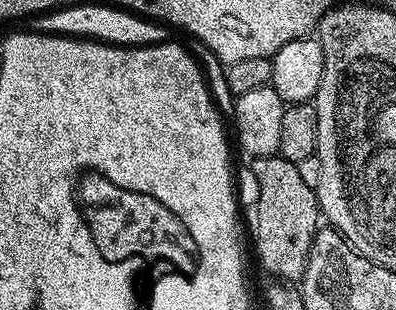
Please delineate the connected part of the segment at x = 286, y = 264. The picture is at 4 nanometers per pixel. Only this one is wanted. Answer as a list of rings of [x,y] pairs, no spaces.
[[[282,155],[257,156],[251,163],[252,176],[256,179],[256,205],[248,216],[248,228],[252,231],[256,256],[269,277],[299,281],[306,270],[316,230],[322,224],[316,189],[306,186],[302,174],[298,174],[298,166]]]

